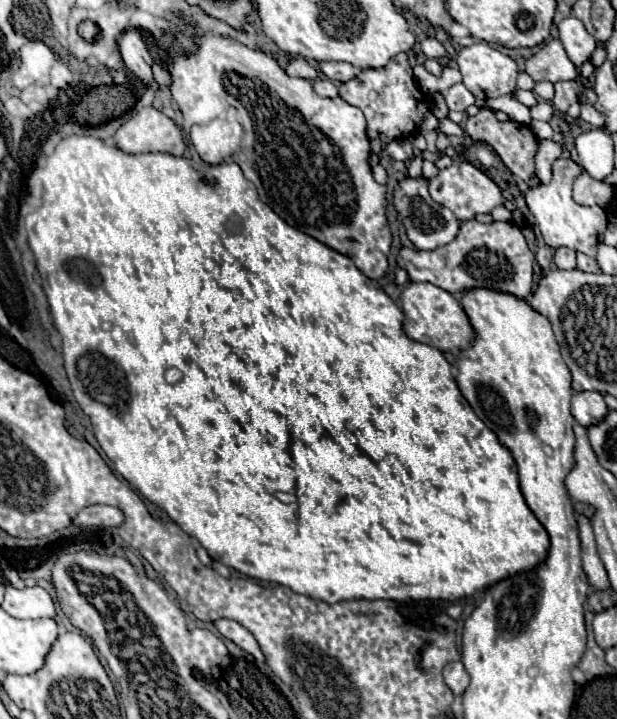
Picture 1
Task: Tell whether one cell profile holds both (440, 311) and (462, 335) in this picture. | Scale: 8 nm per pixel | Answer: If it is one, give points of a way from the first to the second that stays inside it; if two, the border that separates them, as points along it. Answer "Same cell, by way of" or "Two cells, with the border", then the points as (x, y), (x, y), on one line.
Same cell, by way of (463, 327)

